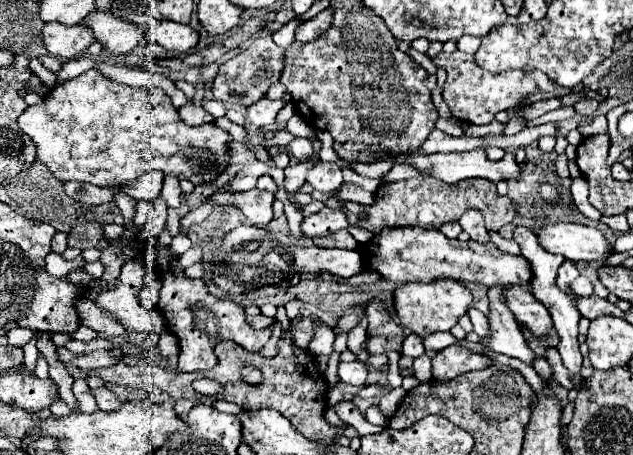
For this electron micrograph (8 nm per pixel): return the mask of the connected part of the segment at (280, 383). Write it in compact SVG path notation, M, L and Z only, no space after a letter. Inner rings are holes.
M302 317L292 319L290 327L282 333L282 337L278 339L278 355L276 357L262 357L260 353L250 353L246 349L242 349L238 343L234 341L222 341L220 347L216 349L218 355L218 365L210 371L194 371L194 373L178 373L178 371L168 371L158 367L156 369L156 381L158 385L162 385L162 391L170 393L174 399L202 399L200 393L196 393L192 389L192 383L200 377L208 377L214 379L222 385L222 393L218 393L214 399L224 399L224 401L232 401L236 405L240 405L242 409L254 411L254 409L276 409L280 411L286 419L290 419L290 423L308 439L338 439L344 435L344 427L334 427L326 421L324 413L326 413L326 381L318 371L316 365L316 357L308 351L302 349L294 343L294 325L300 321ZM242 367L256 367L262 373L262 383L258 385L250 385L240 377L240 369Z

